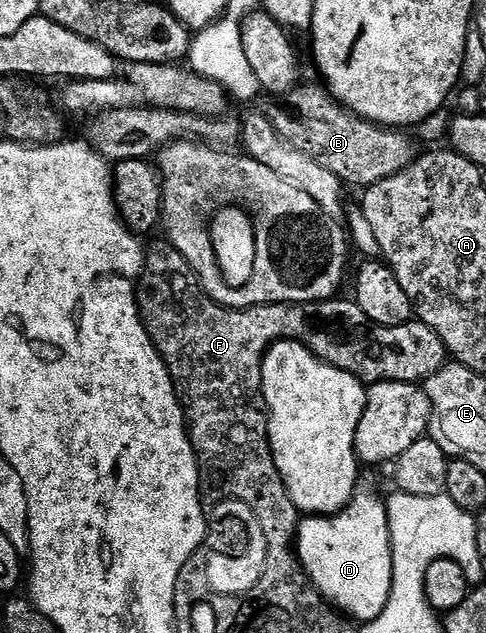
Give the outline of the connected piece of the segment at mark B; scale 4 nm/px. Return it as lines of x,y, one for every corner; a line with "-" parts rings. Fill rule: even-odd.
299,84
290,91
290,106
282,114
273,115
275,129
289,145
295,146
304,156
312,156
320,168
336,172
347,187
365,188
406,170
416,157
409,133
389,126
377,126
375,122
356,116
345,106
335,101
325,85
305,86

